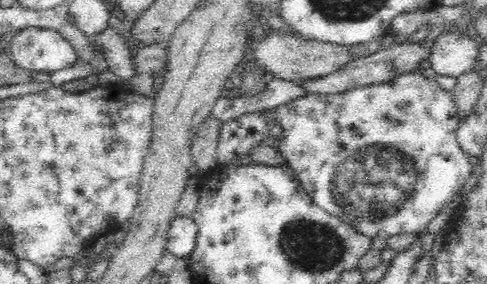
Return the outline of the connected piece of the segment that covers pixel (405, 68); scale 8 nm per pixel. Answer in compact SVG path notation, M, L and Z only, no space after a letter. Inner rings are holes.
M434 41L424 42L406 42L401 44L393 44L389 48L381 48L375 53L368 56L357 58L353 63L345 65L345 69L325 75L321 79L307 79L307 81L295 81L301 84L310 93L334 95L358 89L365 85L373 85L377 82L391 81L393 78L401 74L408 74L419 70L419 63L429 60L431 57L431 49L433 49Z

